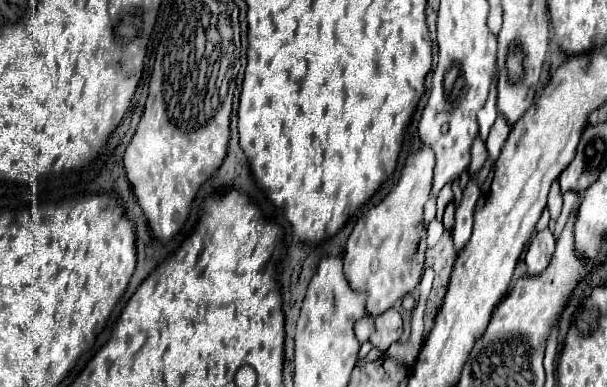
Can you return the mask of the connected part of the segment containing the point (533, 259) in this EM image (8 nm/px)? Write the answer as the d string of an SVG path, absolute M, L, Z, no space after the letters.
M542 231L536 233L536 237L532 239L528 253L526 253L526 265L528 265L528 273L530 275L538 275L546 269L546 265L550 263L550 255L554 251L554 235L550 231Z

